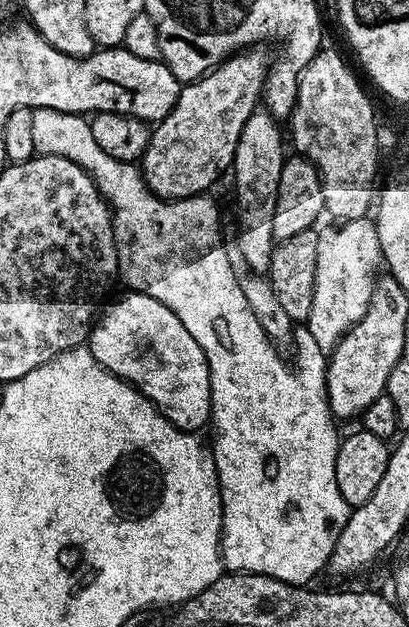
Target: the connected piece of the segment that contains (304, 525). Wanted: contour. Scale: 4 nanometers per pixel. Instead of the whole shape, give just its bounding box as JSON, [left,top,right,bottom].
[28,107,352,585]

